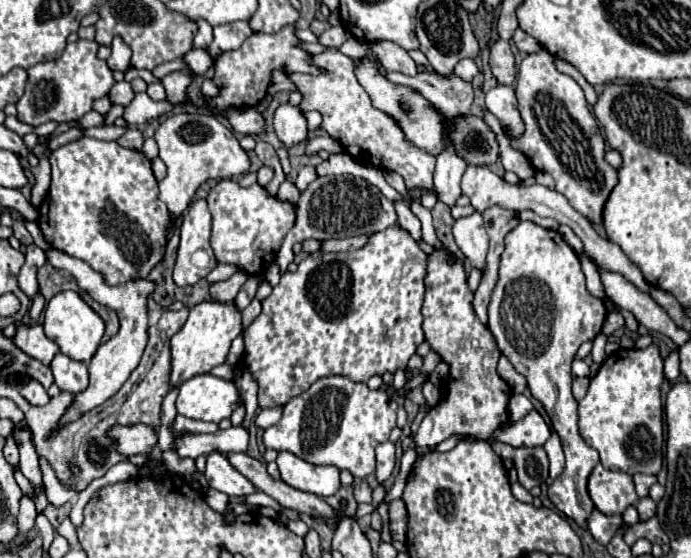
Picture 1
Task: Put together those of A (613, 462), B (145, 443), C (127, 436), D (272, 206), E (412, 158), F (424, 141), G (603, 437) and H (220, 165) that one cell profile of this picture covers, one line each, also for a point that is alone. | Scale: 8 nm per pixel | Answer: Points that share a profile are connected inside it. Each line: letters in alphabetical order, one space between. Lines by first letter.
A G
B C
D
E
F
H

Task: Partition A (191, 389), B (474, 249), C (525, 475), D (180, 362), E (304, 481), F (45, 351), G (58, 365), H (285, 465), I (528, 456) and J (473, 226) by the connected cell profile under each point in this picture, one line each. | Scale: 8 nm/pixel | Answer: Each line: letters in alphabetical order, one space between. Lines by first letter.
A
B J
C I
D
E H
F
G

